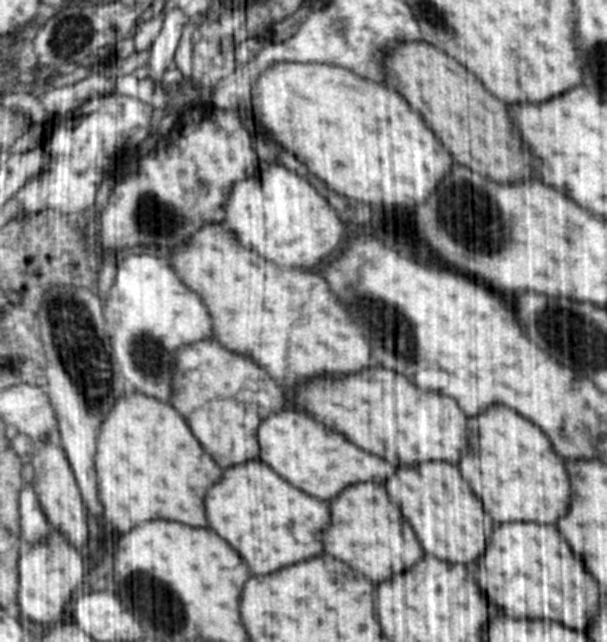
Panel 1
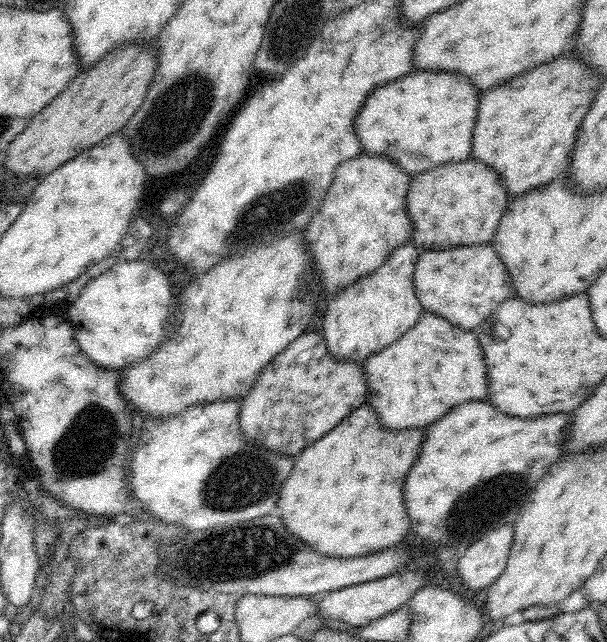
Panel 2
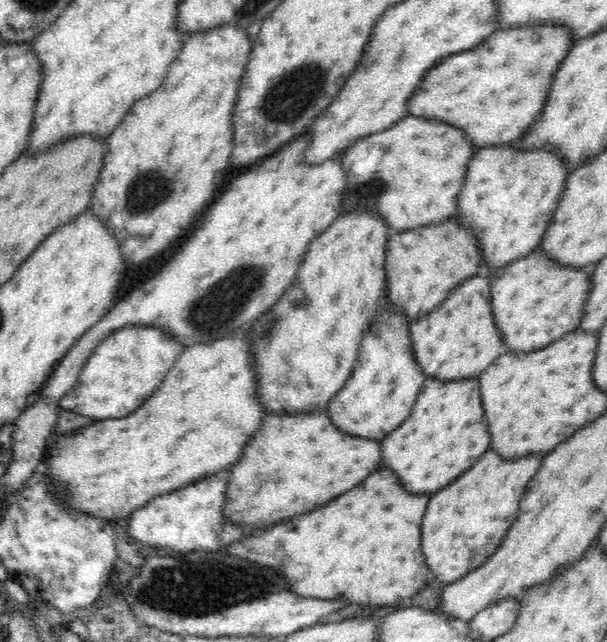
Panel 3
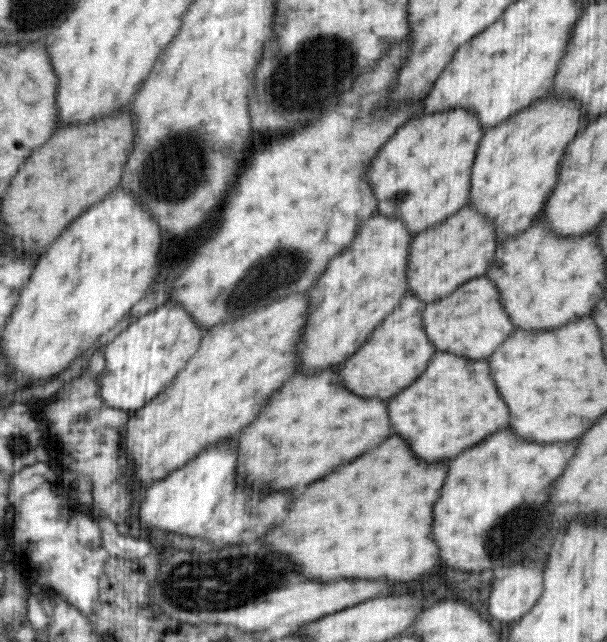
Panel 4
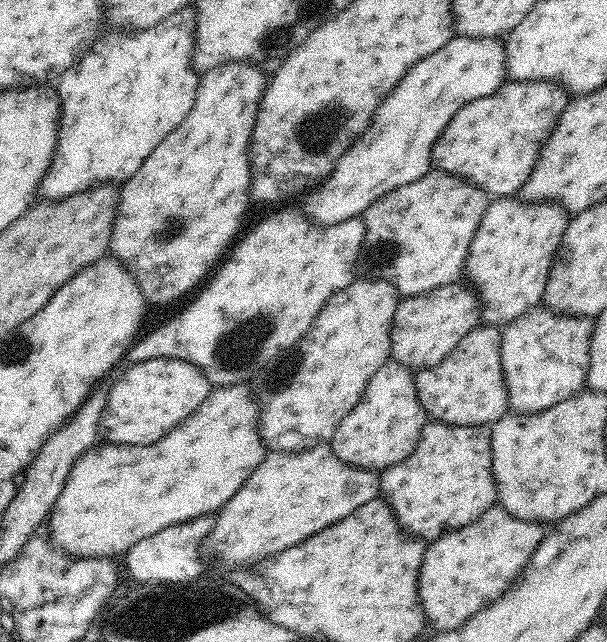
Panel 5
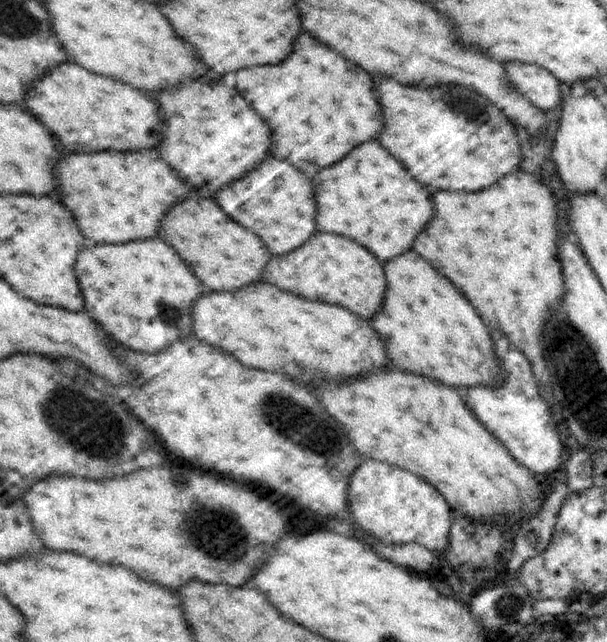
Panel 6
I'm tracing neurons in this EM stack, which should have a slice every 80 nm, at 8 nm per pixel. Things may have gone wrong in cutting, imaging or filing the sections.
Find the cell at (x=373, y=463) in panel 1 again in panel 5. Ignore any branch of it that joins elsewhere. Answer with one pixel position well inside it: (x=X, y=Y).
(x=384, y=429)

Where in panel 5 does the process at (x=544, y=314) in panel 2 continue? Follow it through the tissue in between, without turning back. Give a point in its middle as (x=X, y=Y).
(x=542, y=468)

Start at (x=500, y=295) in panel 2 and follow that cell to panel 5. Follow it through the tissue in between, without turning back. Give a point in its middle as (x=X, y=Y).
(x=467, y=389)

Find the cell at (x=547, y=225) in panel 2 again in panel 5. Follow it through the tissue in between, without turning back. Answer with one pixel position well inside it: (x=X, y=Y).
(x=544, y=359)

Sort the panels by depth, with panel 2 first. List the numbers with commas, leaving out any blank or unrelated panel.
2, 1, 4, 6, 3, 5

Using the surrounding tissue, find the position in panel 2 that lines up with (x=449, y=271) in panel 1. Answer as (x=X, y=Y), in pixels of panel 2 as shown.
(x=210, y=155)

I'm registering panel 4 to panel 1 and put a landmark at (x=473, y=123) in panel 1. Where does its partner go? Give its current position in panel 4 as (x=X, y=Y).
(x=88, y=149)

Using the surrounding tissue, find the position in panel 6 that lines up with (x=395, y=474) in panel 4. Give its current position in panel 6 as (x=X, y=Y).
(x=444, y=233)

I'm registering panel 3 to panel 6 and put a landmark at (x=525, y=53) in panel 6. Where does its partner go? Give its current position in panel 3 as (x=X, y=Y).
(x=531, y=605)

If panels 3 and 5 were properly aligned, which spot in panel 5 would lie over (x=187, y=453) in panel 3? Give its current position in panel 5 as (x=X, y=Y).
(x=199, y=482)

